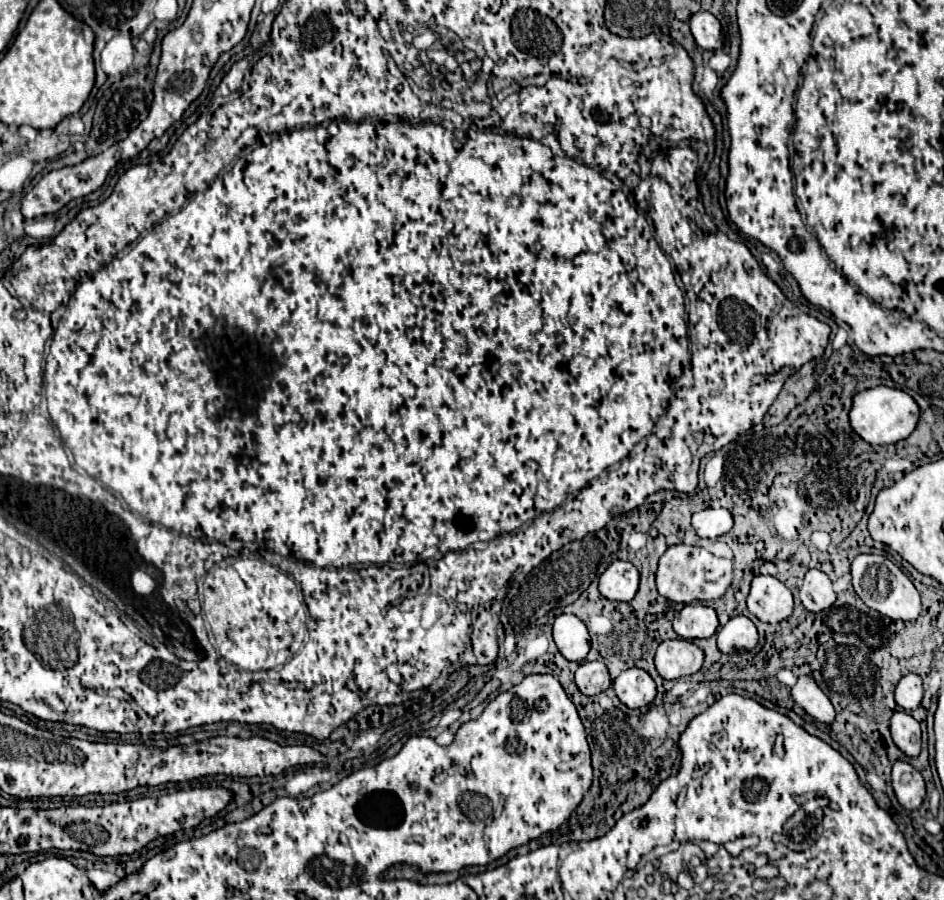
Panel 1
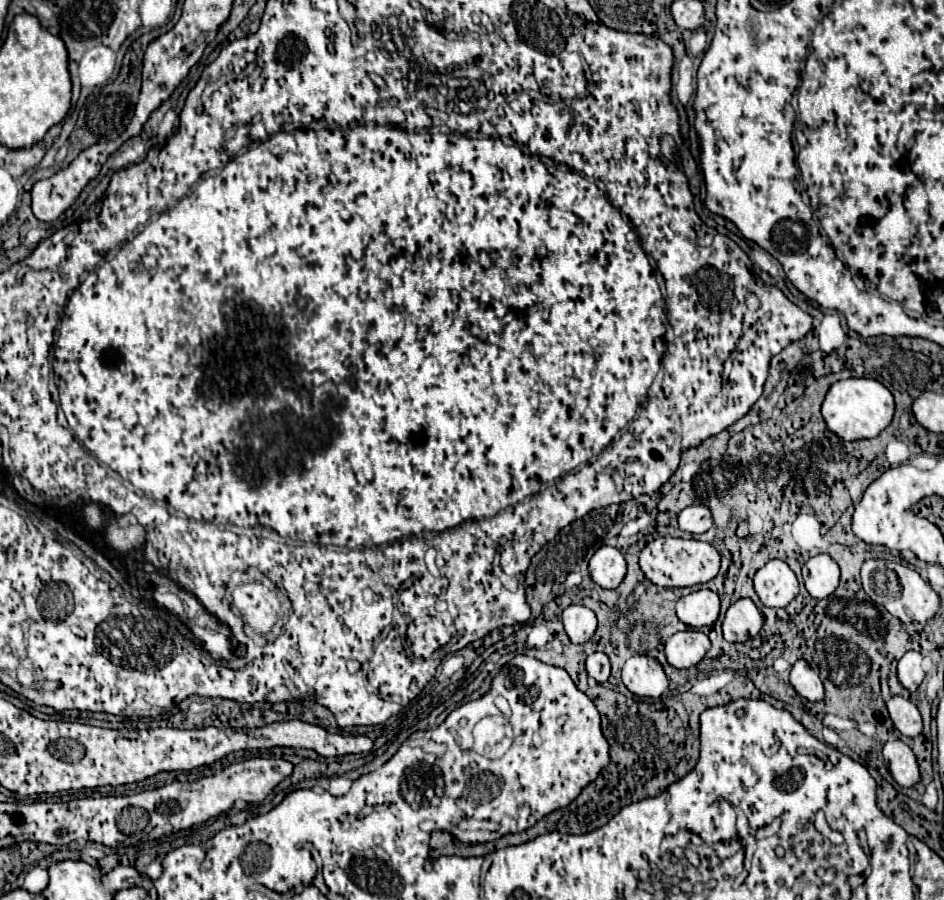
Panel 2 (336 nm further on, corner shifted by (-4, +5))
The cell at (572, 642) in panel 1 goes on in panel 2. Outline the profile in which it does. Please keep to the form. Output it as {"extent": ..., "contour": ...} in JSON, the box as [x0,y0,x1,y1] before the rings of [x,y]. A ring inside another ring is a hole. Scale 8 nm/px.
{"extent":[562,604,596,644],"contour":[[[576,604],[568,606],[562,612],[562,622],[568,638],[574,644],[588,642],[596,632],[596,614],[586,606],[576,606]]]}

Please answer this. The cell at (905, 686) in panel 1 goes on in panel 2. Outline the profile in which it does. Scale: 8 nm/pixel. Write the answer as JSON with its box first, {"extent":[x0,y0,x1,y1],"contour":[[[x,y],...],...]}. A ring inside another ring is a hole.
{"extent":[898,650,924,692],"contour":[[[910,650],[898,660],[898,678],[900,678],[904,688],[908,688],[910,692],[916,692],[916,688],[920,686],[920,682],[924,678],[922,654],[920,652]]]}

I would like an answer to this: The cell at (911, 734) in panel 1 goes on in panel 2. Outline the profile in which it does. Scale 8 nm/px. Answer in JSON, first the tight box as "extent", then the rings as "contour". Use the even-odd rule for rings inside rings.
{"extent":[888,696,922,736],"contour":[[[892,696],[888,702],[888,712],[894,722],[894,726],[904,734],[904,736],[918,736],[922,732],[922,716],[916,708],[914,702],[902,698],[902,696]]]}

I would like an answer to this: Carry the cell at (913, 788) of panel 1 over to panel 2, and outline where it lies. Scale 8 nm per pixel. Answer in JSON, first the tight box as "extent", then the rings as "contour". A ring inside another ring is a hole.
{"extent":[884,738,920,786],"contour":[[[892,738],[884,744],[884,760],[888,762],[888,770],[892,774],[892,778],[900,784],[900,786],[914,786],[920,782],[920,770],[918,770],[918,762],[914,752],[910,750],[908,744],[904,744],[898,738]]]}

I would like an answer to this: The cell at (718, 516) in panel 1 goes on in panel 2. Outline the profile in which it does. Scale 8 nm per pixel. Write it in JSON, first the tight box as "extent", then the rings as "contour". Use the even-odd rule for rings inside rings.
{"extent":[678,506,712,534],"contour":[[[688,506],[678,514],[678,528],[690,534],[704,534],[712,526],[708,506]]]}

